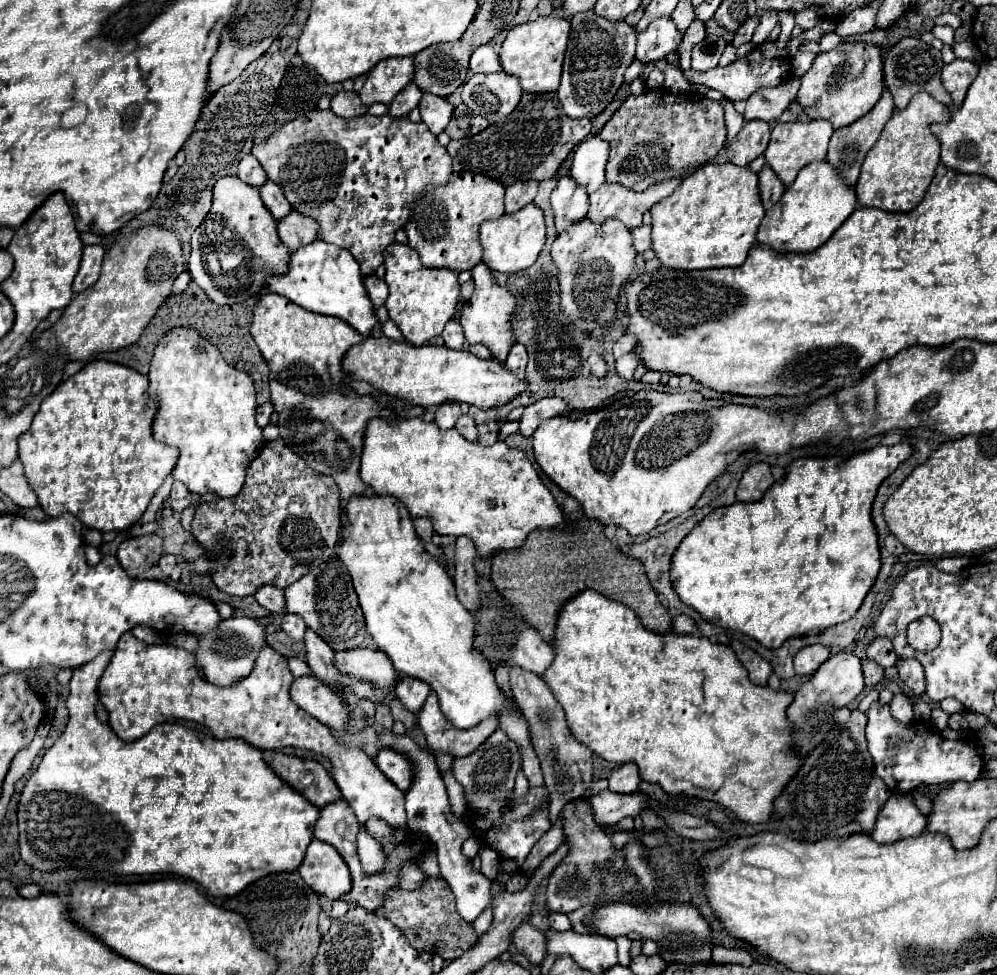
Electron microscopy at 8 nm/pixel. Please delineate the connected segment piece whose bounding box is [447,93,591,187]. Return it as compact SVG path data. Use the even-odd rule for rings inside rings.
M523 93L517 109L511 115L489 125L479 135L451 141L447 145L447 153L453 159L453 171L481 173L509 187L517 181L551 179L573 147L577 147L589 133L591 121L567 117L555 93Z

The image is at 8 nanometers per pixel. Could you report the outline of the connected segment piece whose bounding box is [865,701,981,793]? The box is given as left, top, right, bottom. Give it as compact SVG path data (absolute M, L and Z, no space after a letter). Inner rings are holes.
M875 701L867 711L865 733L869 753L875 761L875 775L881 777L891 791L895 789L901 793L909 793L915 791L919 785L955 783L959 779L975 781L981 775L981 757L973 741L945 739L923 721L905 727L891 715L889 705L881 705L879 701Z

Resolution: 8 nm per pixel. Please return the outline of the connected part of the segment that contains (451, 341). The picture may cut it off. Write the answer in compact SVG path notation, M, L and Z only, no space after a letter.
M449 321L441 335L445 339L445 347L449 347L449 349L463 349L465 347L465 337L463 337L461 325L457 321Z

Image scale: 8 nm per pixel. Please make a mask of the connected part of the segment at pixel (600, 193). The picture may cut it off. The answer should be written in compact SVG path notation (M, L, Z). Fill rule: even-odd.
M671 179L661 185L653 185L643 193L629 191L617 183L603 183L595 193L591 193L589 219L605 221L607 217L619 219L631 231L643 223L643 215L661 199L677 189L681 179Z

